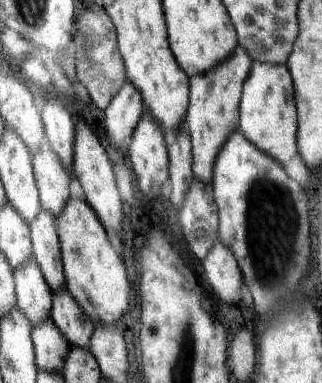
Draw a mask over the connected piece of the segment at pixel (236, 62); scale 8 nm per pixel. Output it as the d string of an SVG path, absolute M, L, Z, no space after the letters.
M239 44L232 56L223 60L212 70L189 79L189 105L185 126L189 133L193 156L194 181L203 185L212 184L214 163L228 137L239 126L239 106L244 81L250 74L252 59Z

